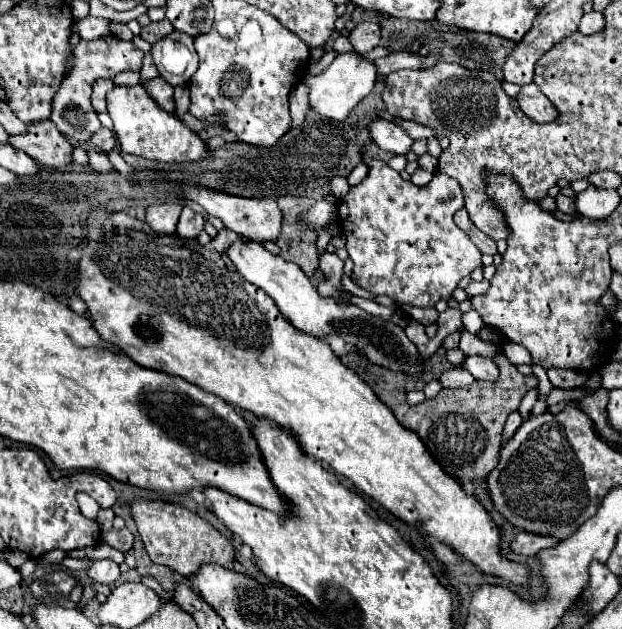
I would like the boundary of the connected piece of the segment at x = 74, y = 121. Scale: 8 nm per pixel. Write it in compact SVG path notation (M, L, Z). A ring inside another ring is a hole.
M98 38L92 42L80 40L80 44L74 50L74 70L70 72L68 78L64 78L58 94L54 96L52 102L52 122L58 126L58 130L74 142L86 142L94 132L102 128L96 110L90 104L90 94L92 94L92 82L98 78L114 78L118 72L124 70L138 70L142 66L142 52L132 44L124 42L120 38Z

